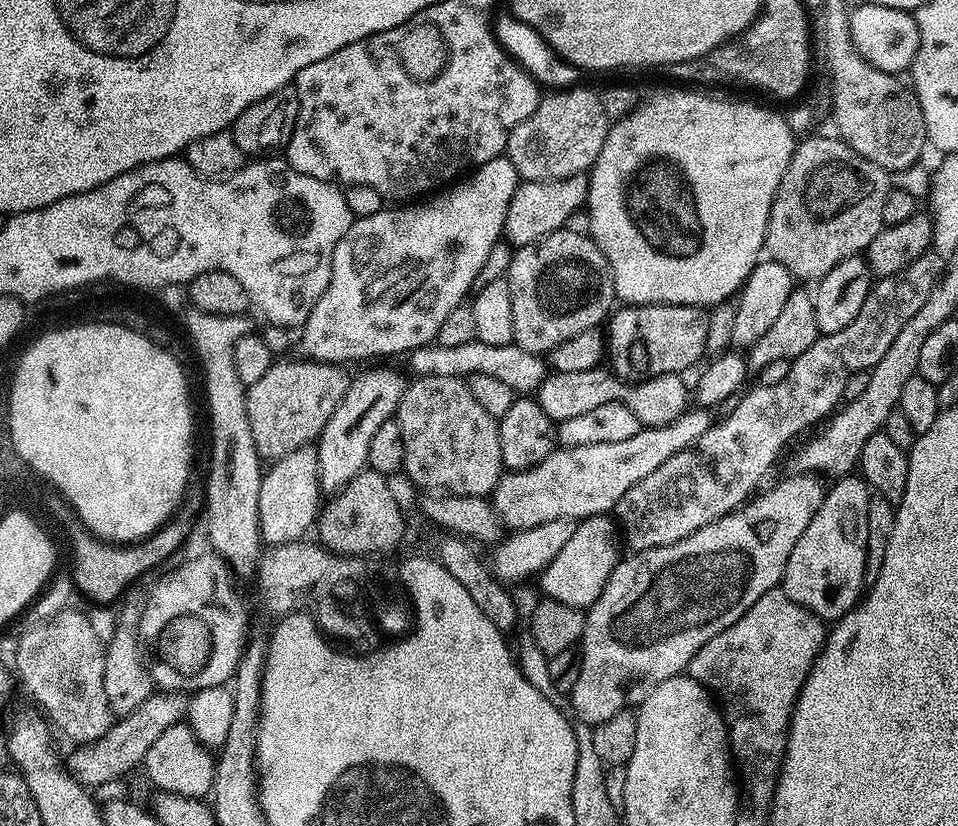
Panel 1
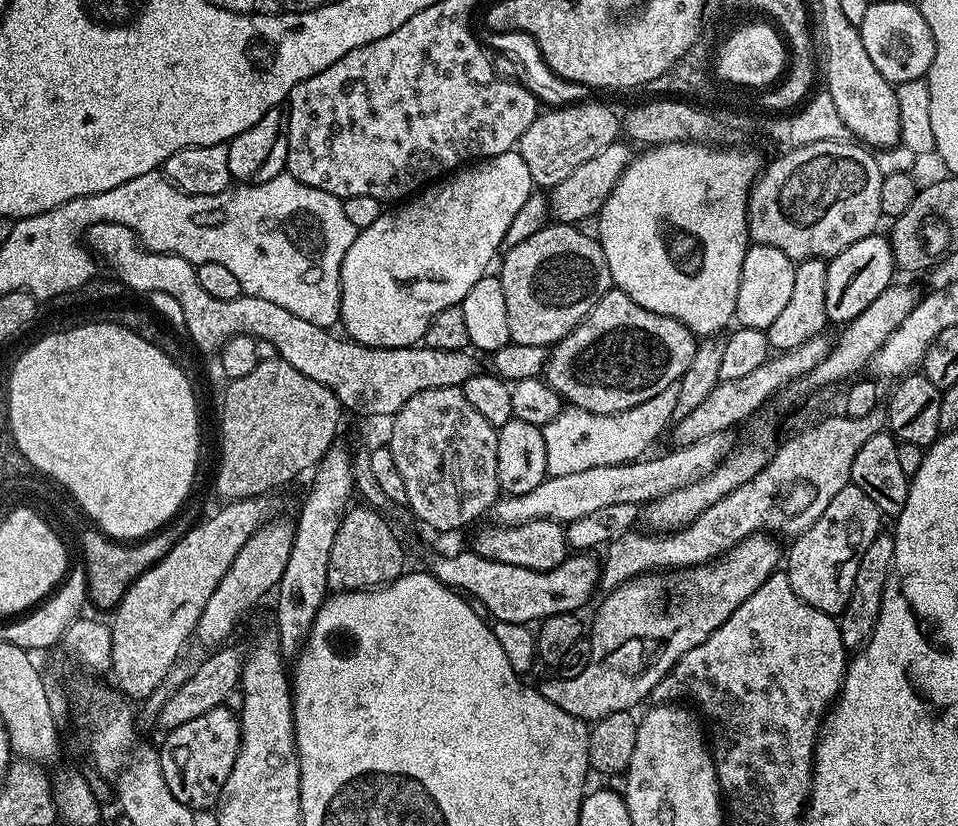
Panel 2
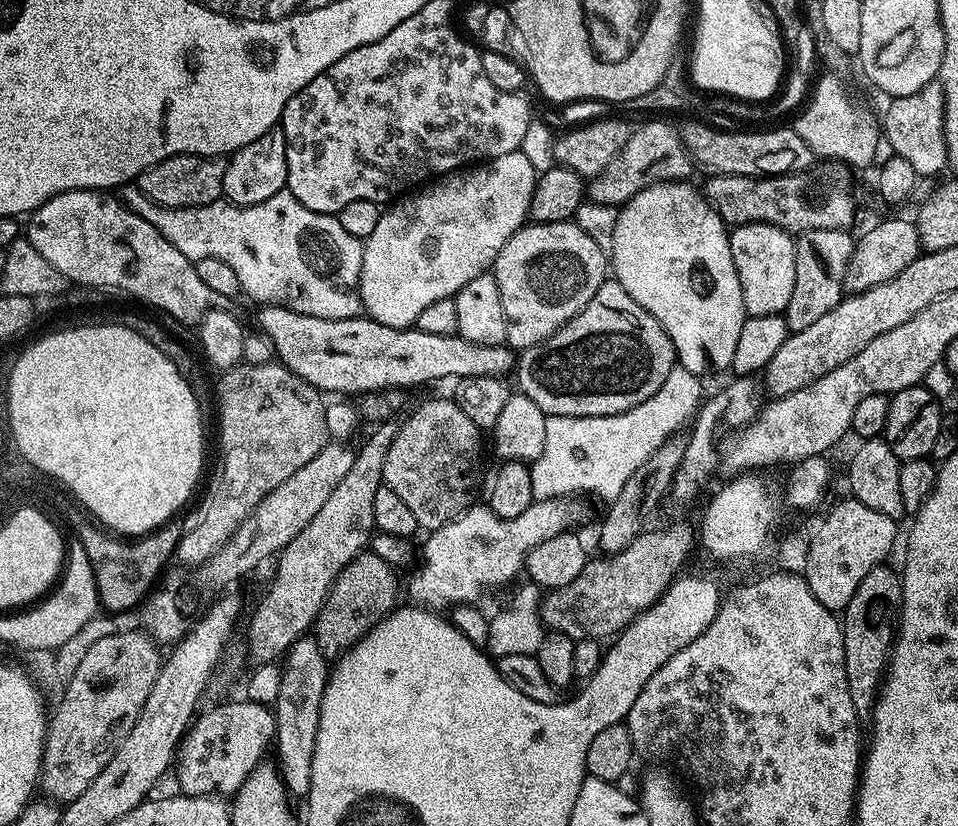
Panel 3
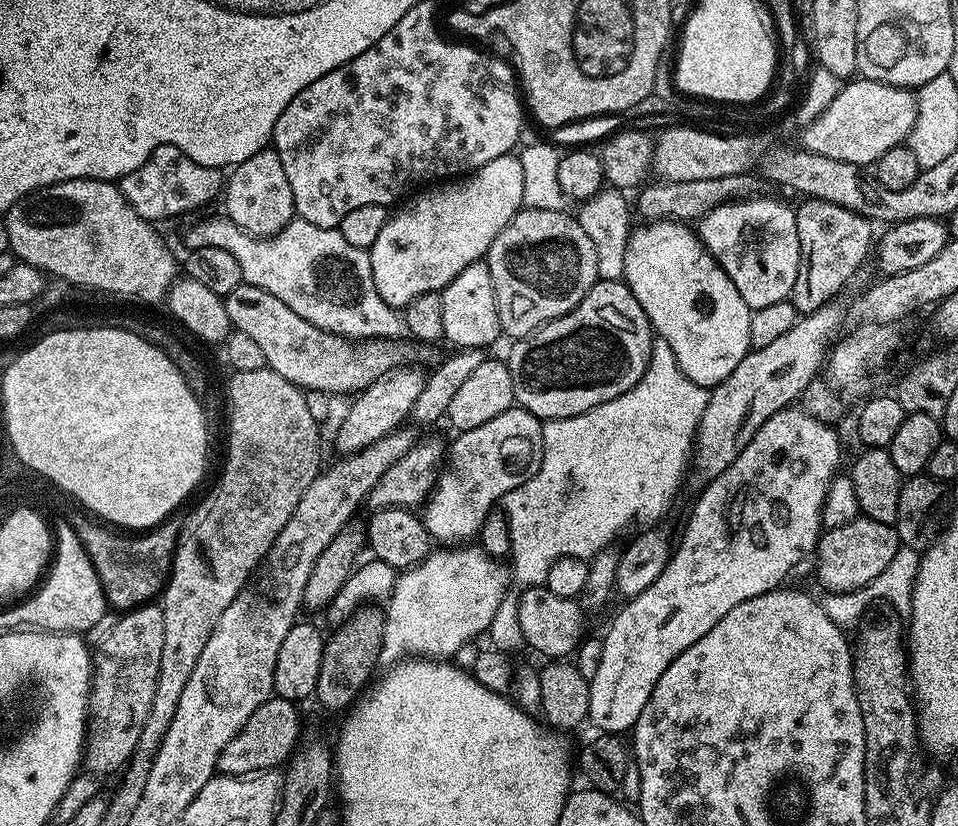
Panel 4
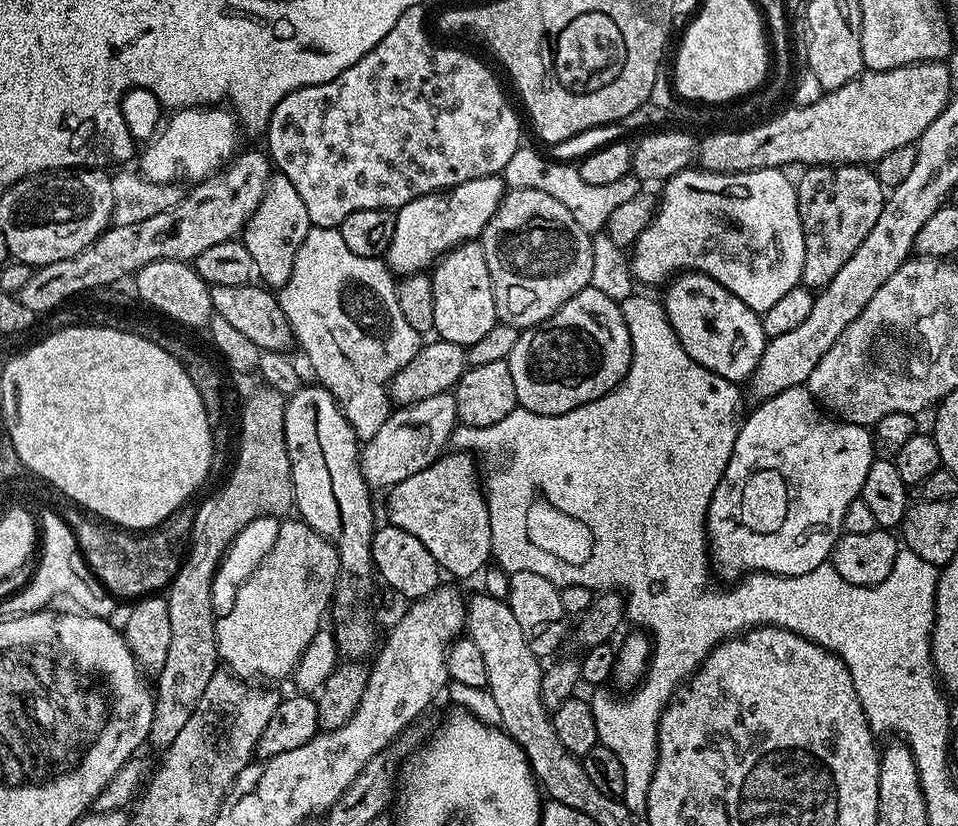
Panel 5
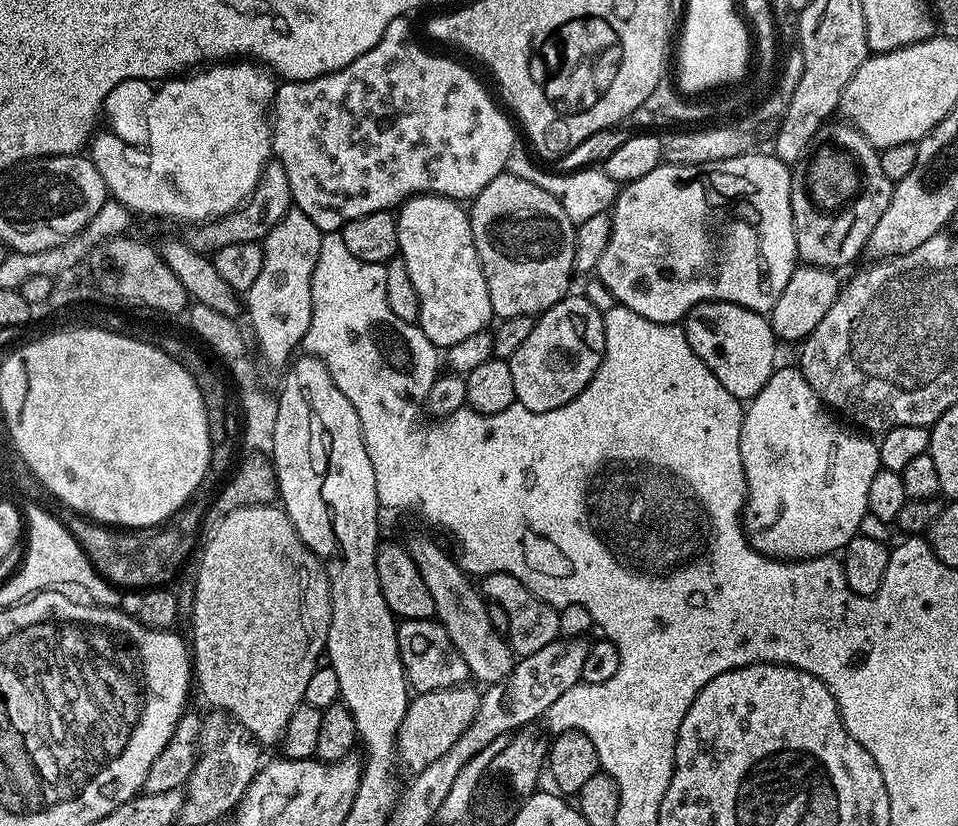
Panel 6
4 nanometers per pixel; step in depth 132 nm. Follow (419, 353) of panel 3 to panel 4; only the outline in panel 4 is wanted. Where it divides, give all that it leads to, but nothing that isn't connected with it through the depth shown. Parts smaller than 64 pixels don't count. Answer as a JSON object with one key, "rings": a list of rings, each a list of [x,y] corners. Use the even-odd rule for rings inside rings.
{"rings":[[[242,283],[224,297],[226,314],[230,314],[233,329],[248,335],[266,354],[266,365],[274,369],[286,382],[296,384],[301,390],[318,390],[329,394],[352,392],[359,394],[382,374],[393,372],[412,356],[413,345],[396,344],[392,338],[365,338],[350,340],[333,332],[322,330],[306,318],[294,314],[286,302],[266,294],[253,284]]]}

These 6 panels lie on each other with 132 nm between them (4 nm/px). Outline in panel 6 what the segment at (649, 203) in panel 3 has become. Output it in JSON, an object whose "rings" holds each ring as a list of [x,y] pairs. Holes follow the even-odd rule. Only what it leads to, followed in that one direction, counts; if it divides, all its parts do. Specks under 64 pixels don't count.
{"rings":[[[711,300],[690,309],[682,327],[692,352],[702,358],[714,378],[718,378],[738,401],[747,402],[756,396],[777,367],[778,341],[767,315],[730,302]]]}

